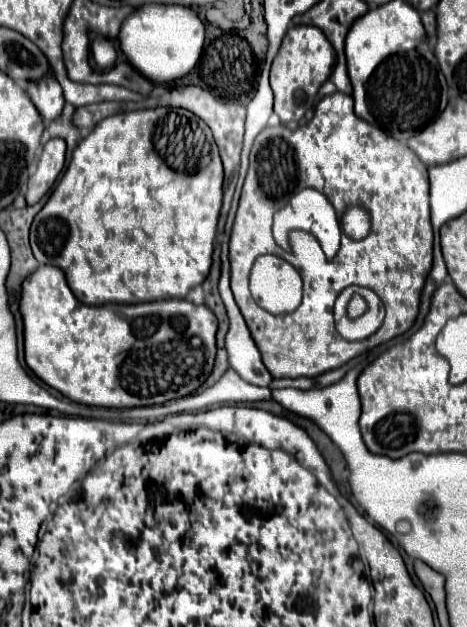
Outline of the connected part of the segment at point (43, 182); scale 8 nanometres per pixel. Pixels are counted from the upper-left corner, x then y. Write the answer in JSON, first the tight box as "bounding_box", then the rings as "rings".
{"bounding_box":[26,137,66,205],"rings":[[[58,137],[50,139],[44,145],[36,173],[28,181],[28,191],[26,191],[28,205],[38,203],[50,191],[60,171],[64,169],[64,161],[66,161],[66,141]]]}

